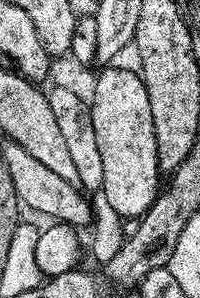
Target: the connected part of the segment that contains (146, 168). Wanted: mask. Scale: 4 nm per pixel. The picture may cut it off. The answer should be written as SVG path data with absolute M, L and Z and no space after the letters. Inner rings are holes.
M115 66L103 67L103 72L99 74L98 81L94 84L94 104L89 105L90 121L92 126L96 130L96 142L98 143L98 149L100 150L100 158L102 159L102 187L100 189L101 195L106 196L111 206L118 211L119 215L123 218L140 218L146 213L152 206L152 202L158 199L160 191L160 183L158 184L158 176L160 177L160 169L158 166L158 143L154 137L154 122L152 120L152 106L150 105L150 99L148 98L148 90L144 86L141 75L137 71L129 72L126 68L114 68Z

